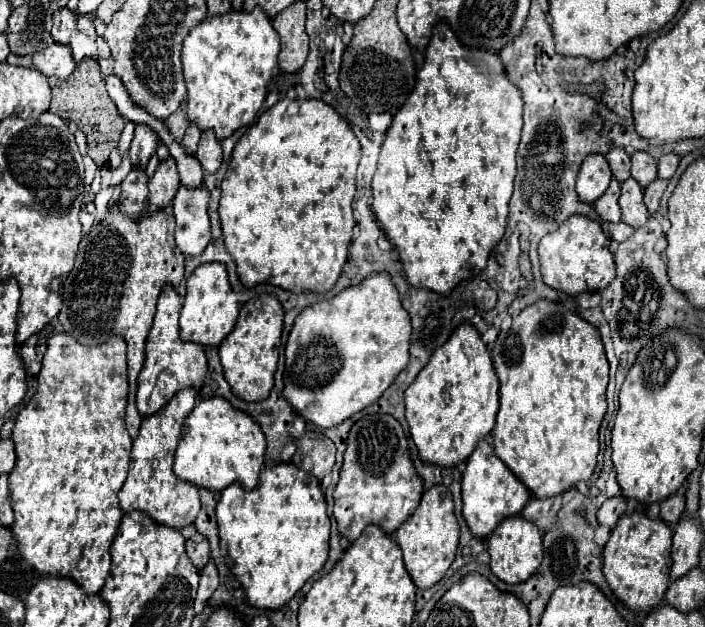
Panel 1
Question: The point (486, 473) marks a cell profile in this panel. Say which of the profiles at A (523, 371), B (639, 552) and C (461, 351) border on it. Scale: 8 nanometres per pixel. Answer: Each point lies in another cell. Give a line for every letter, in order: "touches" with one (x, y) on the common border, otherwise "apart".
A: touches (509, 469)
B: apart
C: touches (475, 448)

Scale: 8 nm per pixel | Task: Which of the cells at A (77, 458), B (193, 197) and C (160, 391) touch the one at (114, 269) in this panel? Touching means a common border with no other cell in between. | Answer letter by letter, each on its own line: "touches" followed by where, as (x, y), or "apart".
A: touches (126, 367)
B: touches (174, 234)
C: touches (144, 348)

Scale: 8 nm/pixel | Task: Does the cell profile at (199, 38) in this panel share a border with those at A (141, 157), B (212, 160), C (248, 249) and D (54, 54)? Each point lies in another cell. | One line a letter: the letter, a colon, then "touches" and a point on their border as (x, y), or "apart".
A: apart
B: touches (214, 133)
C: touches (254, 119)
D: apart

